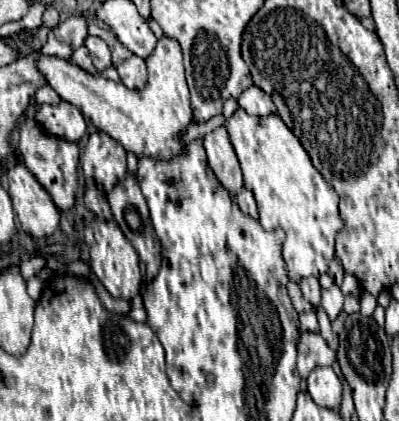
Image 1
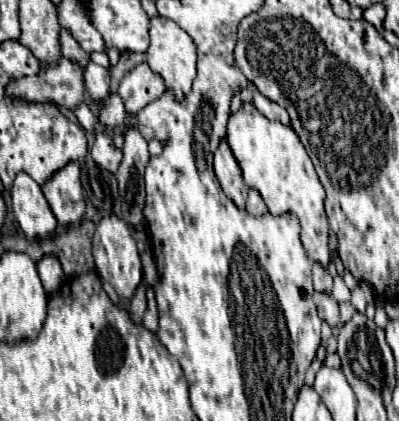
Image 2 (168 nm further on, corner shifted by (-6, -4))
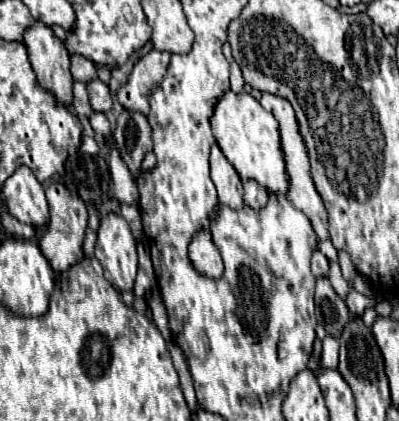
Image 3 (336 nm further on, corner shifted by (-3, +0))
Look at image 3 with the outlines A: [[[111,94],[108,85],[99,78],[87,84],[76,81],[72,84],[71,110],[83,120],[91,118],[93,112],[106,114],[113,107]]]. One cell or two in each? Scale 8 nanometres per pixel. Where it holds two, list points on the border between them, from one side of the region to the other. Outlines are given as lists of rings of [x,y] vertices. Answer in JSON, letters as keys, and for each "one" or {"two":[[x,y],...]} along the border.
{"A":{"two":[[86,84],[89,104],[94,111]]}}

